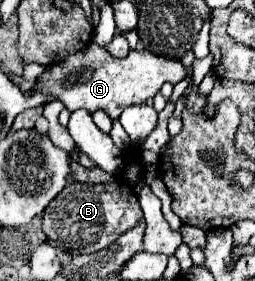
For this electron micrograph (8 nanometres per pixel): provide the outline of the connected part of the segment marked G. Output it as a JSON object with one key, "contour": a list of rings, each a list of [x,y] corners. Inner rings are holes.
{"contour":[[[89,44],[85,50],[67,56],[45,68],[39,76],[37,92],[43,96],[53,96],[65,104],[67,110],[75,112],[85,108],[89,112],[105,110],[111,120],[119,118],[127,106],[143,104],[153,98],[165,82],[177,84],[185,76],[185,68],[179,60],[159,58],[149,50],[131,50],[125,58],[115,58],[97,44]]]}

